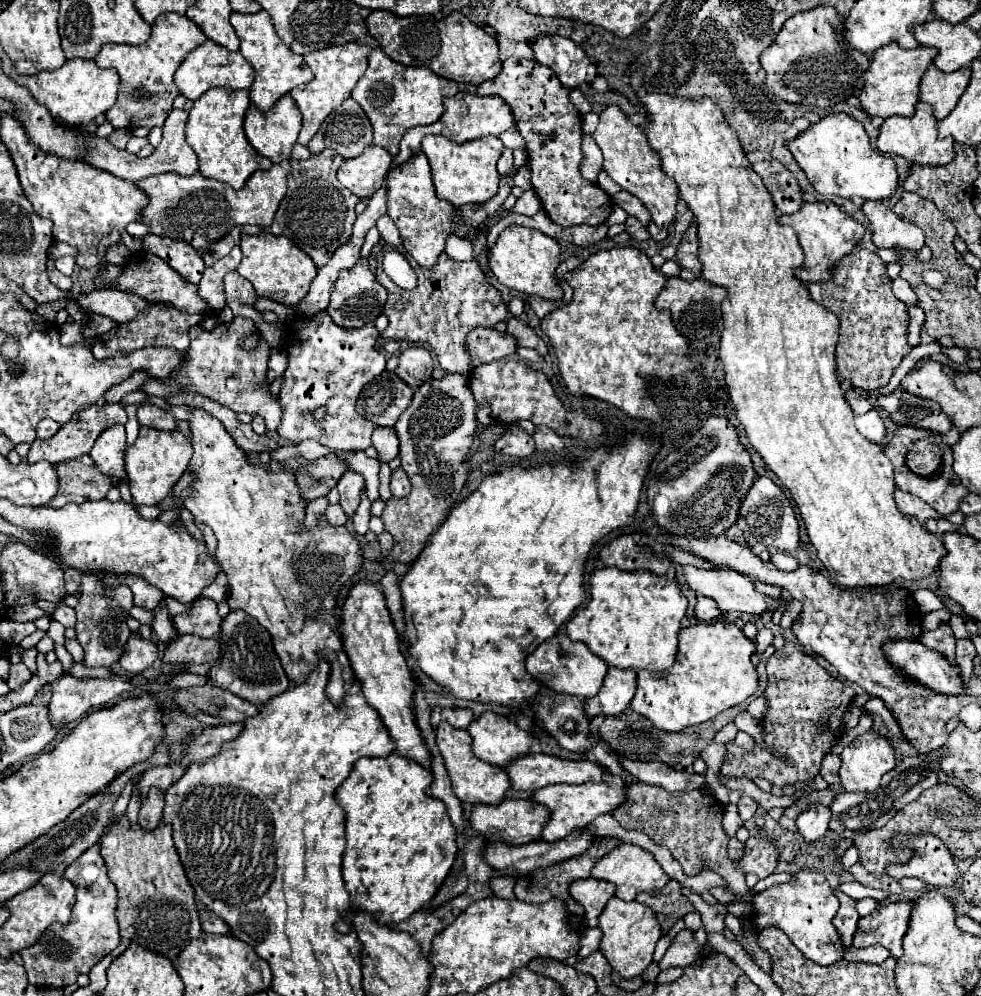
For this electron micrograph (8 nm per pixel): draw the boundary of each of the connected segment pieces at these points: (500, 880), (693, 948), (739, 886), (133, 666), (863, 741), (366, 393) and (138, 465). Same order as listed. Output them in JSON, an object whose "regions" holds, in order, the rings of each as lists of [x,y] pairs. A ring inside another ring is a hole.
{"regions":[[[[517,875],[495,877],[495,879],[491,879],[491,889],[493,889],[495,895],[501,897],[501,899],[515,899],[515,893],[513,893],[515,881],[517,881]]],[[[683,929],[671,943],[671,947],[667,949],[665,957],[659,961],[661,969],[669,969],[669,967],[687,967],[691,965],[697,957],[701,957],[703,947],[695,943],[693,931],[691,929]]],[[[633,783],[627,789],[627,803],[613,811],[613,817],[625,829],[643,831],[655,845],[663,845],[671,851],[671,855],[681,863],[685,875],[697,875],[703,869],[711,869],[727,881],[727,887],[711,889],[711,894],[722,904],[735,901],[735,897],[749,897],[753,900],[754,894],[747,893],[749,887],[745,885],[745,873],[741,867],[729,861],[727,857],[727,835],[721,829],[723,819],[723,803],[719,803],[707,789],[695,789],[685,793],[669,793],[661,787],[647,785],[647,783]]],[[[133,633],[129,637],[129,641],[125,643],[125,653],[121,655],[119,663],[121,667],[131,673],[131,675],[139,675],[143,673],[155,659],[159,657],[157,645],[153,641],[145,641],[141,639],[137,633]]],[[[873,729],[859,735],[843,749],[841,783],[845,791],[875,791],[883,773],[895,767],[893,745]]],[[[383,371],[367,383],[357,399],[357,413],[375,425],[393,427],[399,415],[409,407],[413,397],[411,387],[395,373]]],[[[139,427],[137,441],[125,451],[125,469],[129,475],[129,489],[137,505],[157,505],[163,501],[179,477],[185,473],[191,459],[191,441],[179,431],[159,431],[153,427]]]]}

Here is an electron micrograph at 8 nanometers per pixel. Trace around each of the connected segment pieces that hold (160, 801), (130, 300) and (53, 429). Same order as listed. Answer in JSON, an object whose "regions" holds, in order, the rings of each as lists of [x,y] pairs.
{"regions":[[[[149,789],[143,805],[141,805],[141,811],[139,811],[139,825],[143,829],[155,829],[161,821],[161,813],[163,813],[163,805],[165,805],[165,799],[163,799],[163,791],[161,789]]],[[[95,289],[93,293],[89,293],[85,297],[77,297],[77,301],[85,311],[89,309],[91,313],[101,313],[119,323],[131,321],[133,317],[137,317],[141,313],[141,309],[145,309],[145,305],[149,305],[139,295],[123,293],[123,291],[115,291],[115,289],[105,289],[105,291]]],[[[43,419],[37,427],[37,439],[47,439],[47,437],[53,437],[57,431],[59,431],[59,423],[55,423],[53,419]]]]}

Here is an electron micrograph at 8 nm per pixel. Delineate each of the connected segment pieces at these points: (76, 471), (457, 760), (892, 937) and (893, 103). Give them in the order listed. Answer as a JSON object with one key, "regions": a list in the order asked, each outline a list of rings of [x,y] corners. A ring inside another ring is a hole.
{"regions":[[[[89,455],[71,459],[65,463],[57,463],[55,469],[61,481],[55,499],[49,503],[55,509],[67,503],[99,501],[111,489],[111,479],[95,467]]],[[[435,707],[433,713],[431,713],[431,725],[437,727],[437,747],[445,759],[445,767],[449,771],[449,777],[451,777],[451,785],[453,785],[453,793],[463,801],[463,803],[485,803],[485,805],[497,805],[505,791],[509,789],[509,777],[507,773],[501,769],[501,767],[495,767],[495,765],[489,765],[485,761],[481,761],[479,757],[473,755],[471,751],[471,737],[469,733],[465,731],[467,725],[473,721],[473,713],[471,709],[441,709],[441,707]],[[443,721],[451,723],[451,725],[445,725]]],[[[897,901],[883,905],[879,911],[875,911],[869,917],[859,919],[859,929],[853,939],[853,947],[871,947],[871,945],[883,945],[891,951],[893,957],[903,955],[901,939],[907,933],[907,925],[911,919],[913,901]]],[[[887,45],[873,53],[873,61],[865,73],[865,85],[861,89],[859,101],[863,109],[875,117],[891,117],[891,115],[903,115],[911,117],[915,113],[915,107],[919,103],[919,83],[927,67],[937,57],[937,49],[933,47],[917,47],[917,49],[903,49],[899,45]]]]}

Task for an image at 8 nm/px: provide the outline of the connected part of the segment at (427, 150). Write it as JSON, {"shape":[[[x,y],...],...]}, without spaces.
{"shape":[[[427,135],[421,143],[421,149],[429,159],[439,199],[445,199],[455,207],[461,207],[467,203],[485,203],[497,193],[499,173],[495,165],[503,151],[503,143],[497,137],[483,137],[457,145],[445,137]]]}

